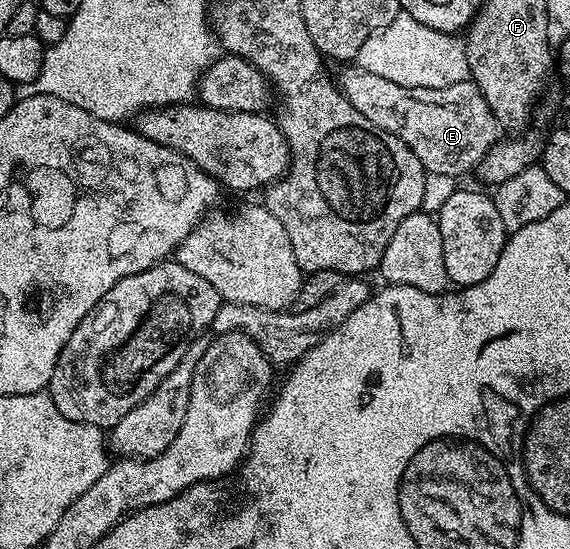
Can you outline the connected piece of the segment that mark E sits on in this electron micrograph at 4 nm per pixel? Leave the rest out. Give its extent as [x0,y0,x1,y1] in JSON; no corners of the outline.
[338,67,498,177]

